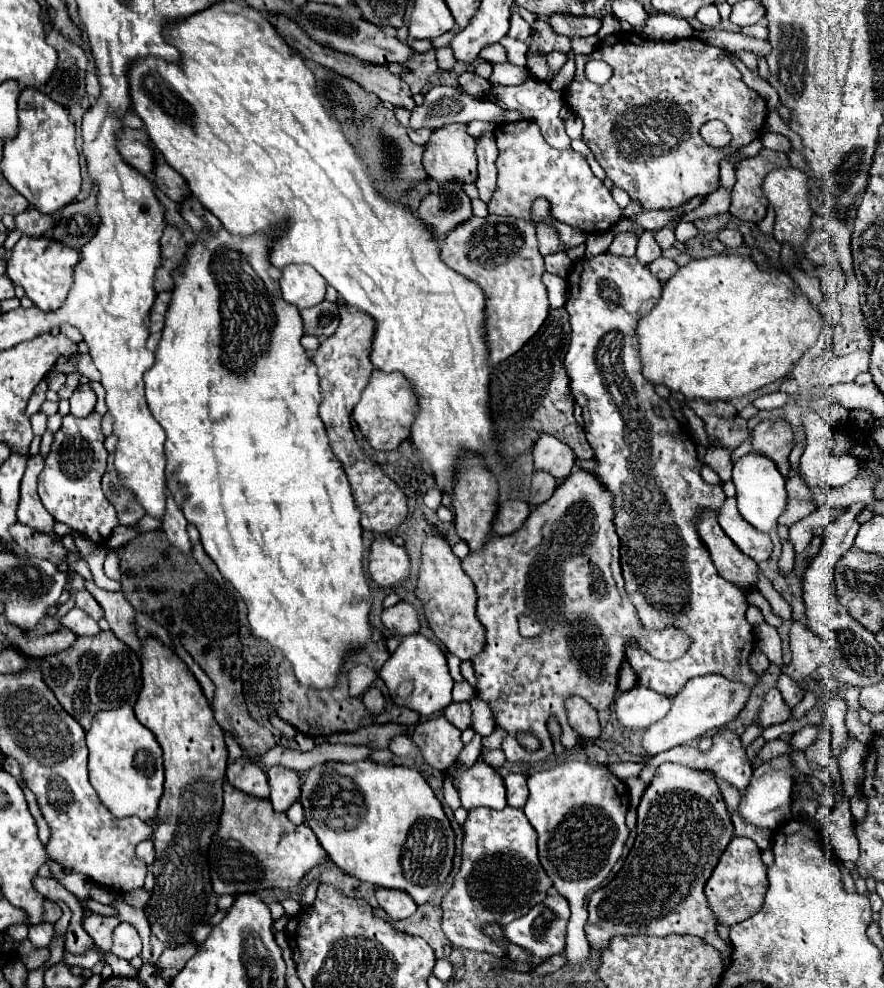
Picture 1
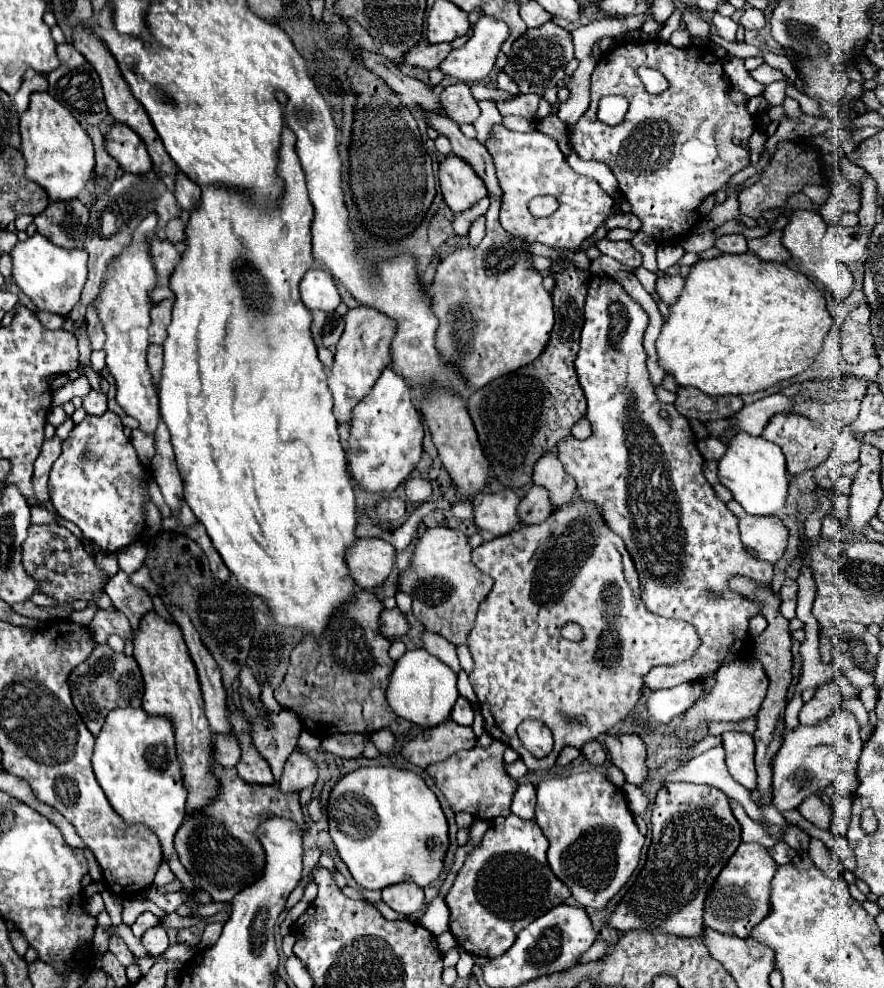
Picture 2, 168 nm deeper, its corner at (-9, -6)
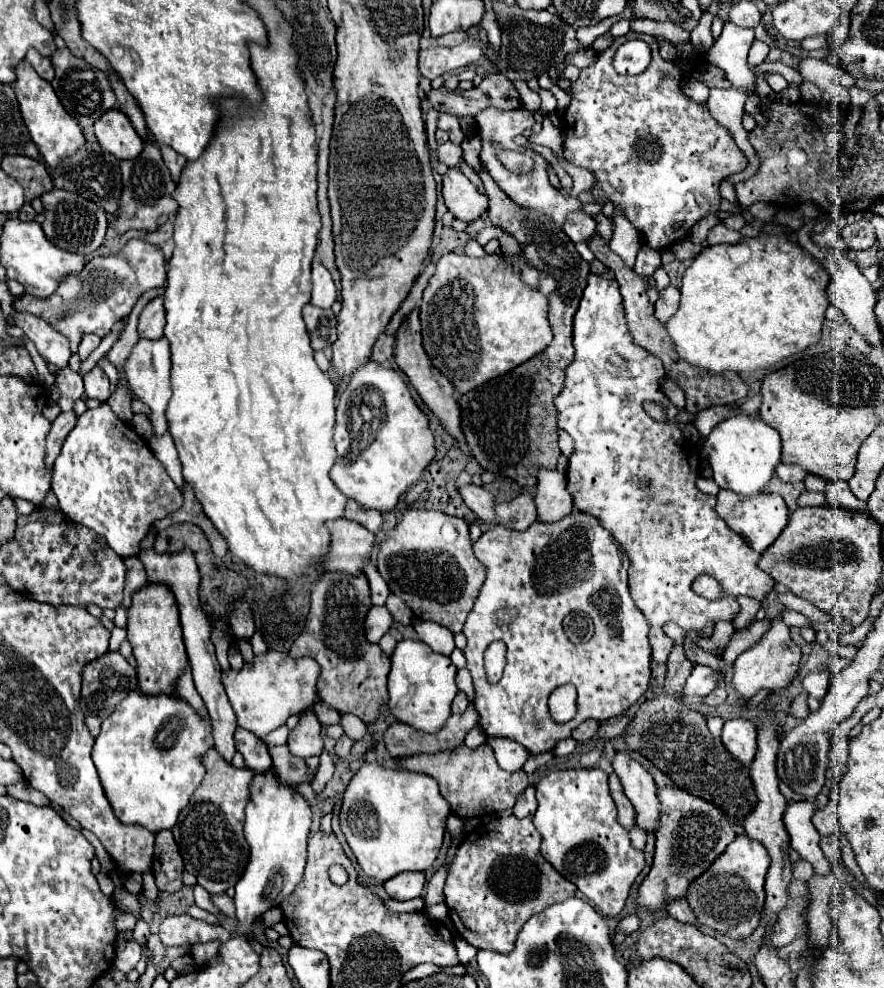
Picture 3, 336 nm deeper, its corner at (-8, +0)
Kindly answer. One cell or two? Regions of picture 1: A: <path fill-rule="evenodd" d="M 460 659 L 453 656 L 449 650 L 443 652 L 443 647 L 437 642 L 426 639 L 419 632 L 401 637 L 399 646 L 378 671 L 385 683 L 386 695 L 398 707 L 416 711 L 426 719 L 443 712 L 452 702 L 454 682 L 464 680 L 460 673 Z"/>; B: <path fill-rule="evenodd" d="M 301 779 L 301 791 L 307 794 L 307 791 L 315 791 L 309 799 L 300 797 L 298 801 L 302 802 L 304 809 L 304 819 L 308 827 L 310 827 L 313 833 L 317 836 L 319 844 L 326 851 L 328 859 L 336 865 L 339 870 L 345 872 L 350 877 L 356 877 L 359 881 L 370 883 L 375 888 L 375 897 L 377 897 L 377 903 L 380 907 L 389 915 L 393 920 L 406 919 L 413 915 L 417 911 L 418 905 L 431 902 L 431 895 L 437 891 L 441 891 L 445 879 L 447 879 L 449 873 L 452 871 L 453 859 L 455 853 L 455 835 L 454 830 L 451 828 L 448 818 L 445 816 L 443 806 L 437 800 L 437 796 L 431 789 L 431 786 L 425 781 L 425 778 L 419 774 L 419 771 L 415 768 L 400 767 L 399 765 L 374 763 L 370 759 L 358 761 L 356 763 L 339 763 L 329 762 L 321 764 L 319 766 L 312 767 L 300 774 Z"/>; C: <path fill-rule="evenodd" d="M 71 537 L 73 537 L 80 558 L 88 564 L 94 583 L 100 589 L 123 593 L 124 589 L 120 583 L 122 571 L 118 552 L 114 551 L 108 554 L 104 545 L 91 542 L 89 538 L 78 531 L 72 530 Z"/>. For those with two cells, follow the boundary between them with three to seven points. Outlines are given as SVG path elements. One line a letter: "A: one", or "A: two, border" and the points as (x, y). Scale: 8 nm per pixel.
A: two, border (444, 653), (449, 674), (454, 681)
B: two, border (376, 887), (401, 888), (417, 905)
C: two, border (107, 553), (103, 560), (104, 572), (119, 582)

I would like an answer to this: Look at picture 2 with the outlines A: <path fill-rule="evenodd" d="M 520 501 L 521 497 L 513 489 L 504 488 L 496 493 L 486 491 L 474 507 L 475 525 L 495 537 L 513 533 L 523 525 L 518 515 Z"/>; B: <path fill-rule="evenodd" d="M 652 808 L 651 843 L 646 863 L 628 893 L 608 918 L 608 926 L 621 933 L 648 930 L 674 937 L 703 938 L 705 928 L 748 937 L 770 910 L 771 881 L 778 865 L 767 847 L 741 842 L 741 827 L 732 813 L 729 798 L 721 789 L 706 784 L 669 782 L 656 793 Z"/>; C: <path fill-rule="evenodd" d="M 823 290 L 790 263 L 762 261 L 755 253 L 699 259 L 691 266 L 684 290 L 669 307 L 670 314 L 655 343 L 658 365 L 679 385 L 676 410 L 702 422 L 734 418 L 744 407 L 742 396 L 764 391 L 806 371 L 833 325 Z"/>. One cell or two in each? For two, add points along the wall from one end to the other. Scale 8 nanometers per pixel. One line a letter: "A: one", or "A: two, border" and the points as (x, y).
A: one
B: two, border (740, 841), (705, 896), (703, 912), (703, 924), (705, 927)
C: two, border (679, 387), (694, 386), (710, 396), (720, 396), (723, 394), (741, 396)

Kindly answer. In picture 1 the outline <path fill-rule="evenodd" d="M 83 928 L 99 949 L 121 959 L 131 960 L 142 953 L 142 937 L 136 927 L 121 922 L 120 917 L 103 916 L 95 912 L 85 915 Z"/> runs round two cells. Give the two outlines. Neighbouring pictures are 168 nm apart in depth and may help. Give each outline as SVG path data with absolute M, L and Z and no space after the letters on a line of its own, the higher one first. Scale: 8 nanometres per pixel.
M91 912L90 915L85 915L82 922L84 931L90 935L95 945L103 951L110 952L114 929L119 923L122 923L120 917L117 915L103 916Z
M122 922L117 925L113 933L113 945L110 952L121 959L131 960L142 953L142 937L136 927Z

